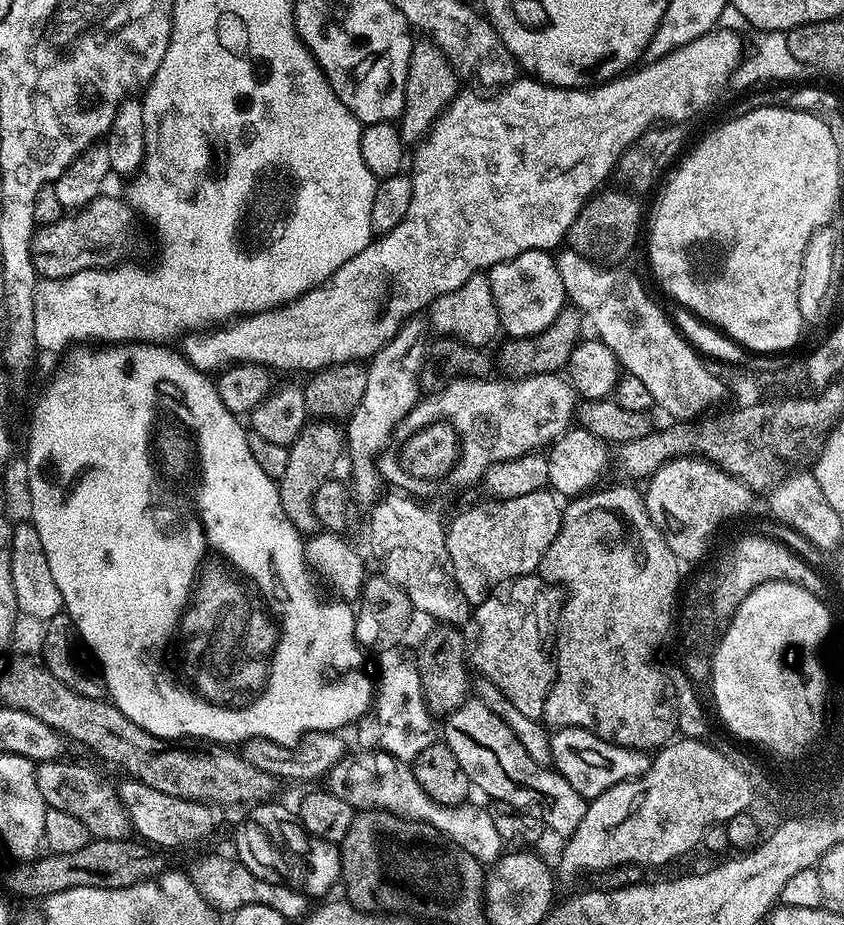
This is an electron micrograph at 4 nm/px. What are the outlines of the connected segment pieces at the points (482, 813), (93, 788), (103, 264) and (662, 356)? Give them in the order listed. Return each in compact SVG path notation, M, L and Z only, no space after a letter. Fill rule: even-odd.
M356 750L356 753L346 754L326 775L327 787L342 798L342 802L350 802L354 810L379 810L393 812L407 820L426 822L442 834L450 834L464 844L466 854L480 861L485 866L491 866L500 859L505 851L505 837L498 834L498 826L494 826L494 818L490 818L487 807L465 802L462 804L439 804L434 802L418 786L414 778L411 763L404 763L388 753L379 751Z
M63 759L42 760L35 765L39 793L48 808L62 810L70 818L78 818L86 826L89 837L97 840L127 840L132 832L132 823L126 806L120 800L117 785L107 784L96 772L80 764L64 764Z
M101 194L84 208L77 208L71 214L61 216L53 224L41 224L34 233L34 263L37 277L46 280L61 280L70 274L78 274L95 268L110 268L125 259L124 251L132 240L132 216L134 212L123 199Z
M571 250L559 255L555 261L558 274L562 274L565 297L587 323L592 323L595 339L610 346L621 369L634 374L650 390L657 409L669 412L677 421L692 422L726 396L725 381L710 374L701 354L684 339L669 313L648 297L643 282L634 273L623 272L620 266L601 266Z

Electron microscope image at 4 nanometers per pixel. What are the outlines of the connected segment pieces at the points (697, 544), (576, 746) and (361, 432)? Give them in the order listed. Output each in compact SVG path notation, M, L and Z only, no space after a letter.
M681 458L664 464L643 489L644 505L654 526L666 538L666 546L681 562L700 560L708 552L711 536L727 520L740 516L752 504L752 492L743 479L726 474L699 458Z
M556 728L548 737L552 747L551 767L560 773L574 790L585 800L593 800L598 794L610 790L623 780L632 780L647 770L650 763L649 757L636 749L623 748L603 740L585 728Z
M405 322L396 337L376 352L367 365L366 394L362 394L362 402L346 421L346 456L352 459L351 487L354 492L356 487L357 494L367 502L377 499L376 491L382 485L378 475L380 453L388 445L396 423L421 399L422 391L416 385L416 375L424 364L424 348L420 345L423 336L424 332L416 322Z

